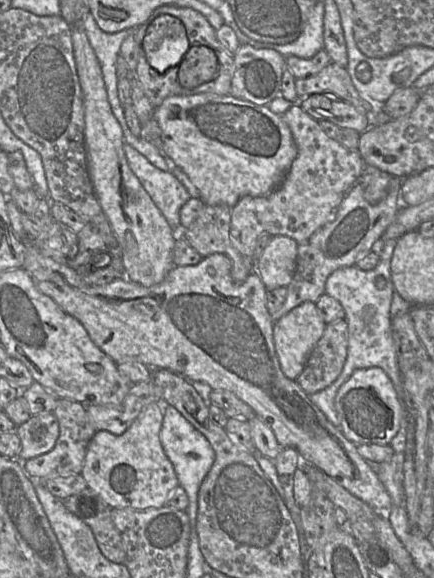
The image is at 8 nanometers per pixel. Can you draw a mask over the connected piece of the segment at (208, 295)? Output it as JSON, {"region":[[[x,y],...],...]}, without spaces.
{"region":[[[26,247],[26,251],[27,255],[24,269],[30,274],[37,289],[42,294],[50,297],[63,311],[81,322],[94,344],[107,354],[115,363],[119,364],[127,361],[138,361],[152,369],[169,370],[179,374],[191,383],[207,384],[214,391],[232,392],[248,404],[255,415],[270,426],[282,448],[290,447],[295,449],[300,454],[303,461],[322,471],[325,475],[333,479],[352,495],[365,502],[375,511],[388,512],[390,508],[393,507],[389,494],[377,476],[375,471],[376,466],[371,466],[372,464],[364,460],[357,453],[355,448],[356,444],[349,441],[339,428],[333,426],[327,420],[320,409],[311,401],[310,396],[300,388],[296,381],[287,378],[282,372],[274,345],[274,321],[272,314],[270,314],[266,306],[266,295],[268,290],[256,272],[251,272],[243,283],[237,283],[232,278],[231,260],[223,254],[212,254],[202,258],[197,265],[173,267],[160,283],[151,287],[142,286],[141,284],[131,282],[125,278],[119,278],[107,284],[97,286],[87,284],[75,269],[43,255],[36,247]]]}

